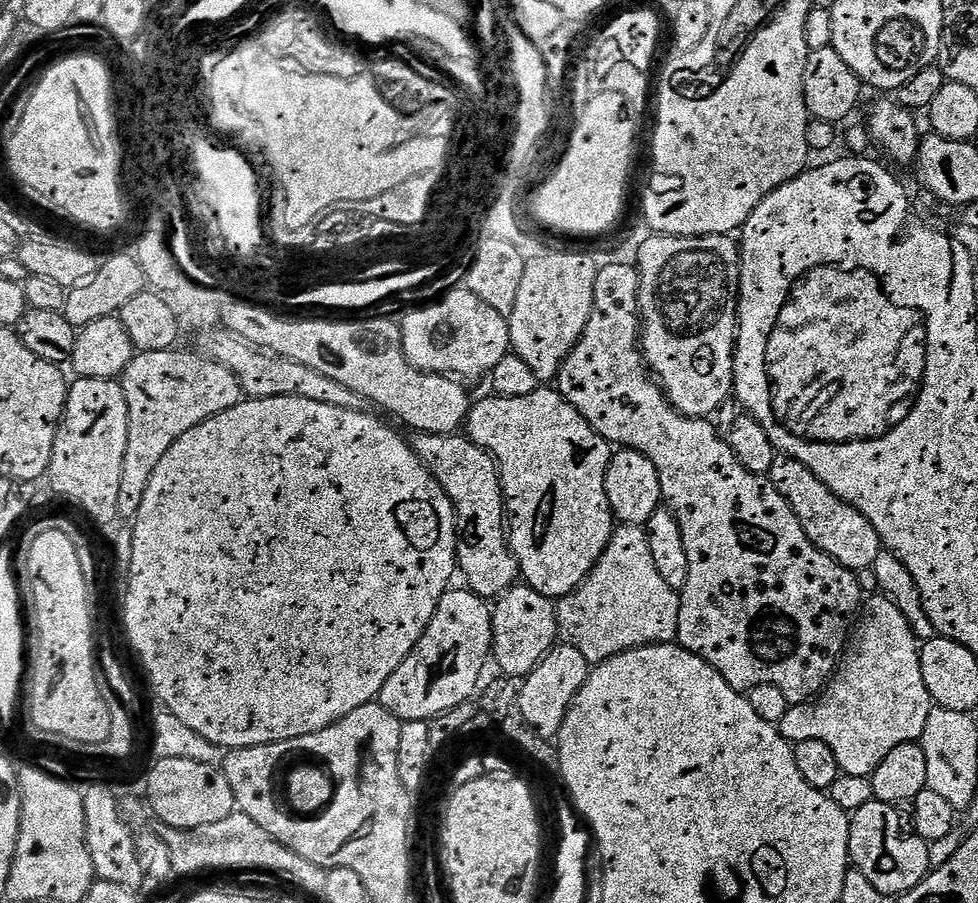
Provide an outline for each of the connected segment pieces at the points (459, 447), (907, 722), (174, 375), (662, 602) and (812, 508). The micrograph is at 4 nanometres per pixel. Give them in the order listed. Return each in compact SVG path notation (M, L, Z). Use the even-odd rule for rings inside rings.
M418 432L411 437L410 443L426 470L434 474L450 502L456 505L456 558L462 576L464 572L463 583L475 596L495 601L517 587L521 579L520 563L508 542L504 491L496 459L464 434Z
M875 594L863 601L862 615L857 619L854 625L854 631L851 633L848 647L844 650L839 664L836 665L836 671L833 672L831 680L825 686L823 692L819 696L802 702L801 704L793 704L786 710L786 718L782 718L779 724L780 732L784 735L785 740L793 745L798 742L826 742L826 746L830 746L830 750L834 750L834 758L838 758L838 766L841 773L845 776L866 776L871 777L874 770L878 770L878 766L882 766L882 761L886 758L886 754L890 754L890 750L894 750L903 744L917 743L922 734L922 730L926 730L926 718L930 718L930 710L934 707L932 696L926 690L926 682L922 682L922 662L920 661L921 641L917 640L914 630L910 626L910 622L906 622L906 614L902 614L902 610L898 610L898 606L894 606L894 602L890 602L890 598L883 594Z
M180 351L141 352L133 355L124 371L122 383L128 407L128 437L126 458L122 458L122 483L118 490L116 511L121 521L135 521L138 510L142 510L142 498L146 498L146 486L150 486L150 474L154 474L158 462L162 462L166 450L170 450L170 446L174 446L174 442L178 442L178 438L182 438L186 430L194 430L194 426L214 418L214 414L222 410L230 410L230 406L239 404L242 399L238 378L234 378L230 369L195 351L194 353Z
M625 524L613 531L594 570L568 596L555 601L559 639L574 646L589 666L647 644L671 644L678 634L680 592L662 578L643 527Z
M778 454L774 458L774 466L770 466L766 475L774 490L786 498L790 510L794 510L798 522L802 522L806 538L810 538L818 550L854 573L863 574L871 570L882 551L882 545L878 530L874 530L874 526L870 526L868 519L858 514L854 506L842 502L838 494L834 494L809 468L802 466L802 462L792 456Z

